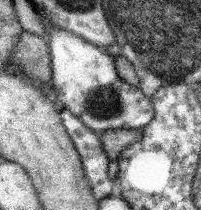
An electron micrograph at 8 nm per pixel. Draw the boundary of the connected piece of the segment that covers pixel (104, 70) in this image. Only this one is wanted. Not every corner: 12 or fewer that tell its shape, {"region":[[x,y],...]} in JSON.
{"region":[[46,25],[57,104],[98,133],[142,129],[152,99],[114,56]]}

